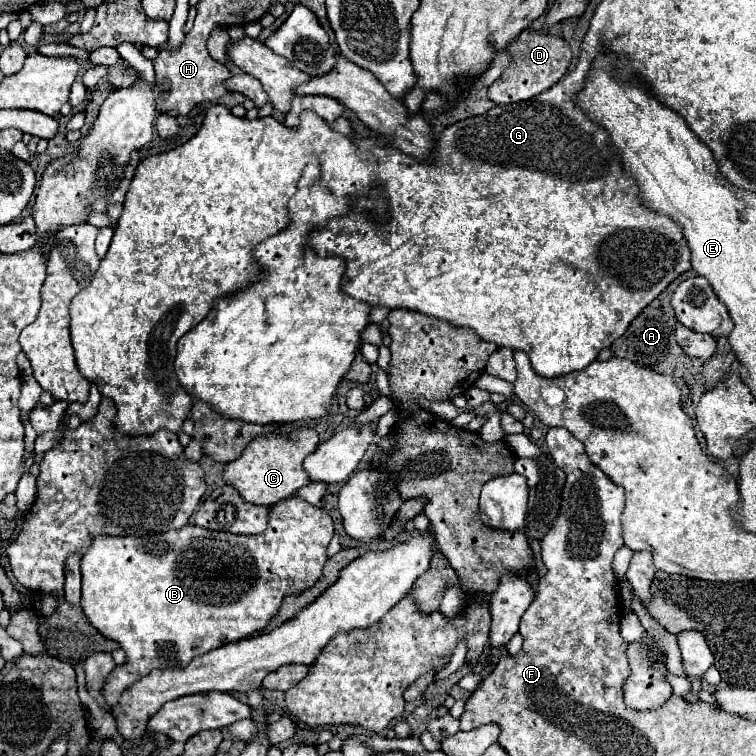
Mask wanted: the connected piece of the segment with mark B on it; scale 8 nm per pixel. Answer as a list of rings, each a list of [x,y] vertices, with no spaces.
[[[288,498],[270,508],[268,522],[268,528],[256,536],[184,526],[180,532],[170,530],[144,538],[96,536],[92,540],[88,552],[80,560],[80,606],[88,624],[108,640],[116,640],[128,656],[128,662],[114,668],[102,684],[102,696],[108,706],[114,706],[128,686],[154,668],[184,666],[196,656],[264,630],[278,612],[284,596],[292,594],[292,590],[304,590],[320,578],[328,560],[326,546],[334,534],[328,512],[300,498]]]

